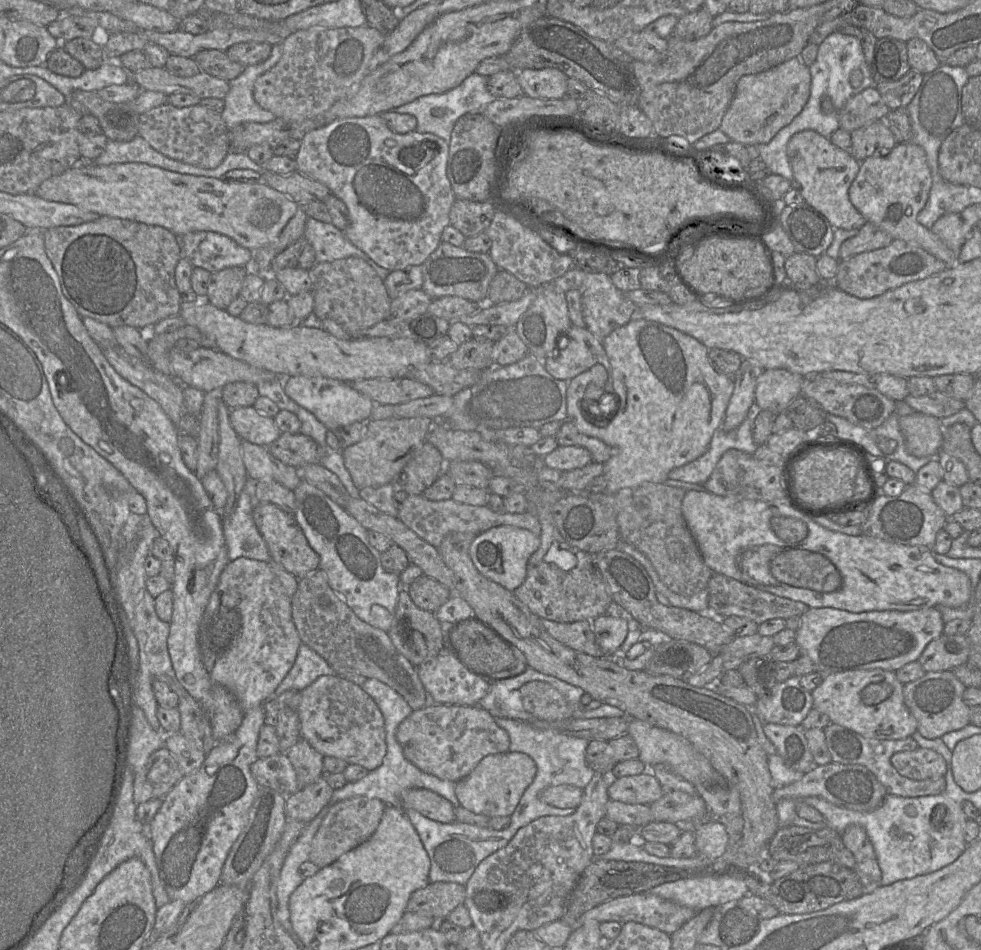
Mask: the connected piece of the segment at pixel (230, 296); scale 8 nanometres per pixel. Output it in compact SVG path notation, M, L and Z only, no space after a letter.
M230 267L211 273L206 300L213 306L225 310L241 291L243 281L250 269Z

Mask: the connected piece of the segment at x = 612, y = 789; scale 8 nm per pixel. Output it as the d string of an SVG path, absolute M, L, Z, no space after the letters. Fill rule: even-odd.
M650 770L617 778L608 788L610 800L627 804L647 804L660 799L664 791Z

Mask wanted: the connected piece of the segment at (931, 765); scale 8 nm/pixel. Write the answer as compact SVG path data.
M918 747L913 751L897 752L891 756L896 771L909 779L937 779L946 774L946 761L938 752Z

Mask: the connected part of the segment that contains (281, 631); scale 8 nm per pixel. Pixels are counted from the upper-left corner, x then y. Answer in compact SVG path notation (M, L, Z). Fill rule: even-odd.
M239 557L229 561L223 569L218 584L209 598L198 632L198 648L201 662L210 679L214 683L228 689L235 696L241 708L247 712L251 708L262 705L267 699L274 697L275 689L293 666L301 643L302 641L292 619L291 597L287 594L270 565L267 562L246 557Z

